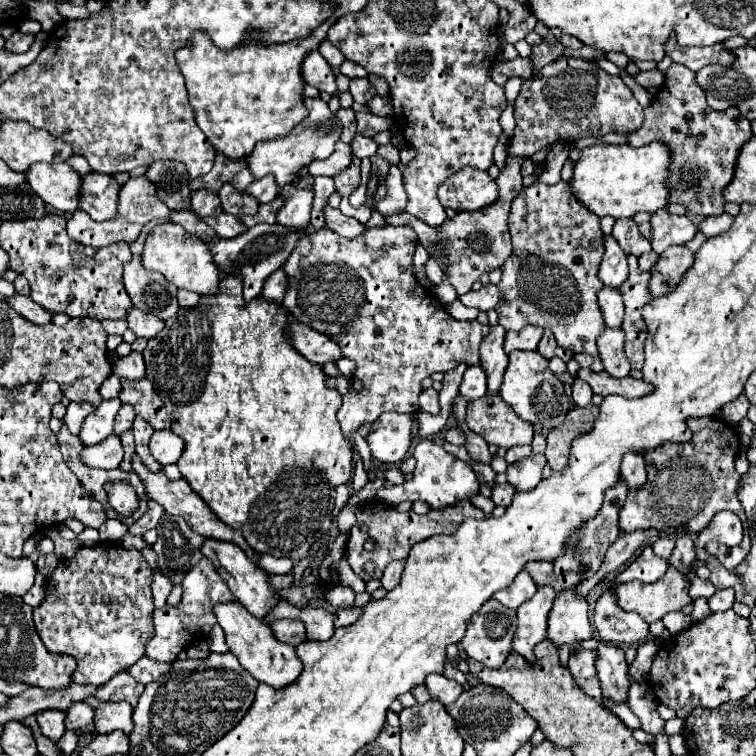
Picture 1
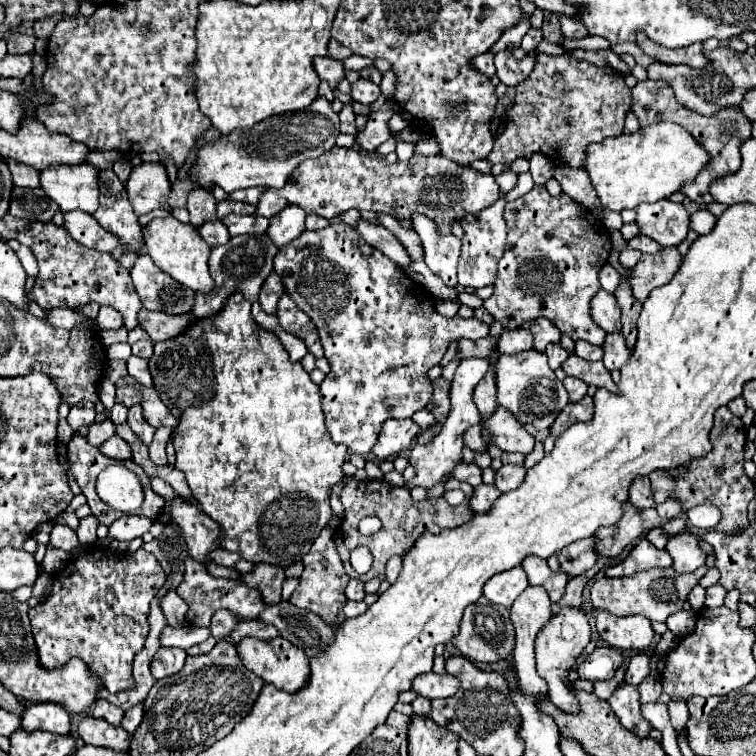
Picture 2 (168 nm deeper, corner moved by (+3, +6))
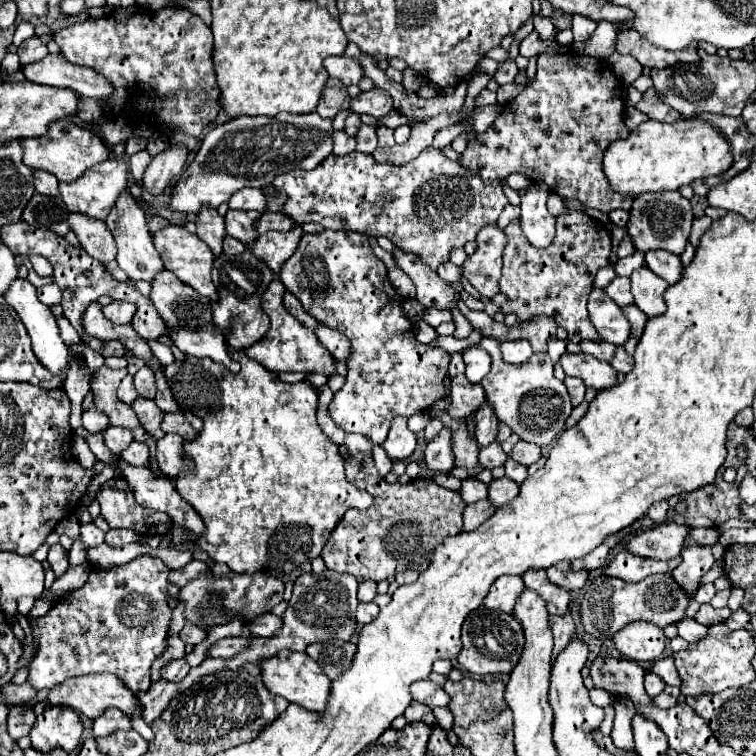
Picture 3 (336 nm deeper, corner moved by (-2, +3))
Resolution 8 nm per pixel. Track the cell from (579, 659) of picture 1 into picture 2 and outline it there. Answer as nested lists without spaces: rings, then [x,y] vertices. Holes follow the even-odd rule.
[[[610,646],[596,648],[580,666],[578,674],[584,680],[596,682],[596,680],[610,680],[614,678],[616,670],[624,664],[624,654],[620,650],[614,650]]]

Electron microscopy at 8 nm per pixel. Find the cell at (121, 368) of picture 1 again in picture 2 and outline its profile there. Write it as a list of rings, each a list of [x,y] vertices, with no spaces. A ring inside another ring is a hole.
[[[130,356],[128,358],[128,374],[132,378],[136,378],[142,386],[152,388],[152,378],[150,378],[150,370],[148,370],[148,360],[138,358],[138,356]]]

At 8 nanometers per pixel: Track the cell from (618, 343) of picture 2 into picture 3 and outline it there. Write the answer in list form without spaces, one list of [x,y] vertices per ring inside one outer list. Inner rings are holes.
[[[617,347],[615,349],[615,355],[611,359],[611,367],[615,371],[621,371],[621,373],[629,373],[633,369],[633,357],[623,349],[623,347]]]

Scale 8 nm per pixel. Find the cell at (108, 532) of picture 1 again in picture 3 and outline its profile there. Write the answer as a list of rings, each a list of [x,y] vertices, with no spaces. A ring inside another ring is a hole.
[[[85,523],[85,525],[81,525],[81,539],[85,541],[85,545],[97,547],[97,545],[103,543],[103,537],[105,537],[105,533],[103,533],[95,523]]]

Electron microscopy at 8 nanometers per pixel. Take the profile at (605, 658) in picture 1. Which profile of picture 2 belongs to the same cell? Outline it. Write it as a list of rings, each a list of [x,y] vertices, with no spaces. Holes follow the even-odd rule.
[[[624,686],[624,688],[616,690],[610,696],[608,704],[616,712],[620,724],[624,728],[638,734],[638,738],[648,738],[652,726],[640,714],[640,698],[638,698],[638,690],[634,686]]]

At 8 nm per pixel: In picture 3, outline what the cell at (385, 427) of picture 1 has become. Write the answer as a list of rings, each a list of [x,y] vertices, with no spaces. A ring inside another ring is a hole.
[[[395,417],[395,421],[391,423],[387,441],[381,447],[385,449],[385,453],[391,459],[405,459],[415,451],[417,435],[413,431],[409,431],[405,417]]]

